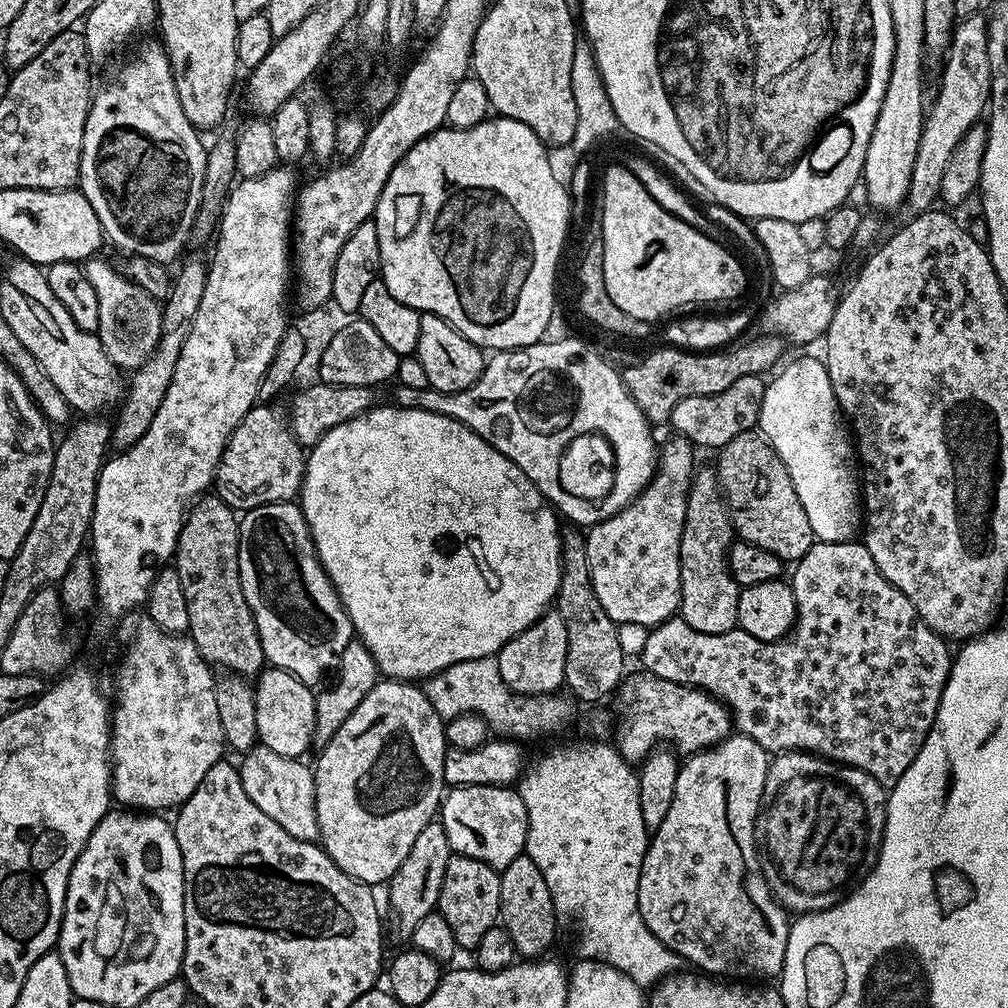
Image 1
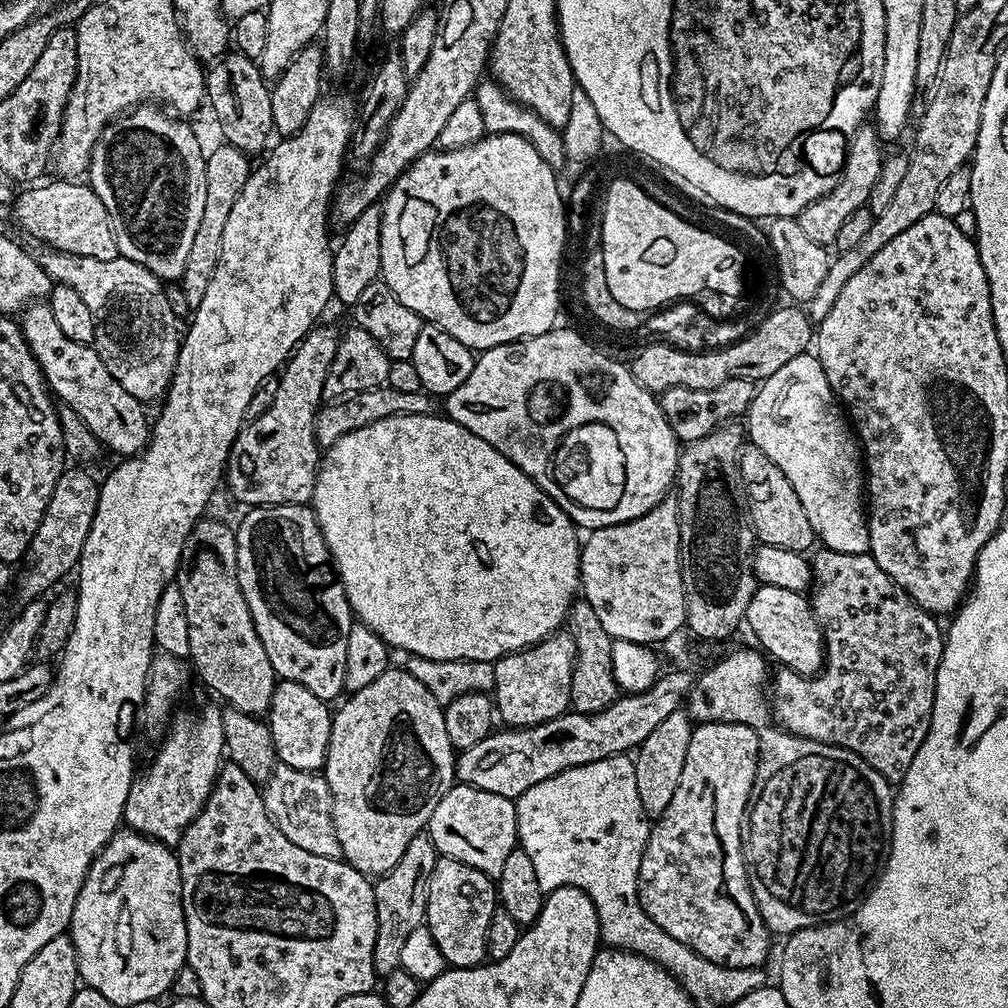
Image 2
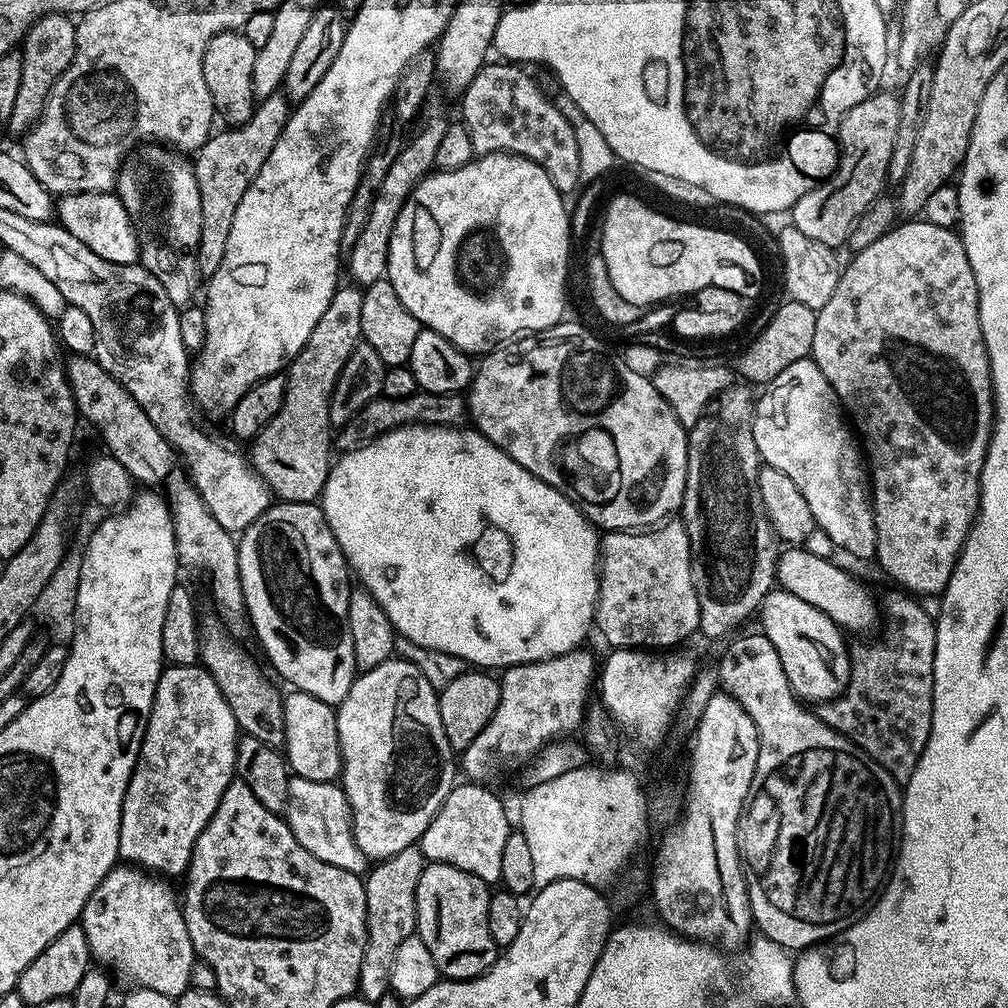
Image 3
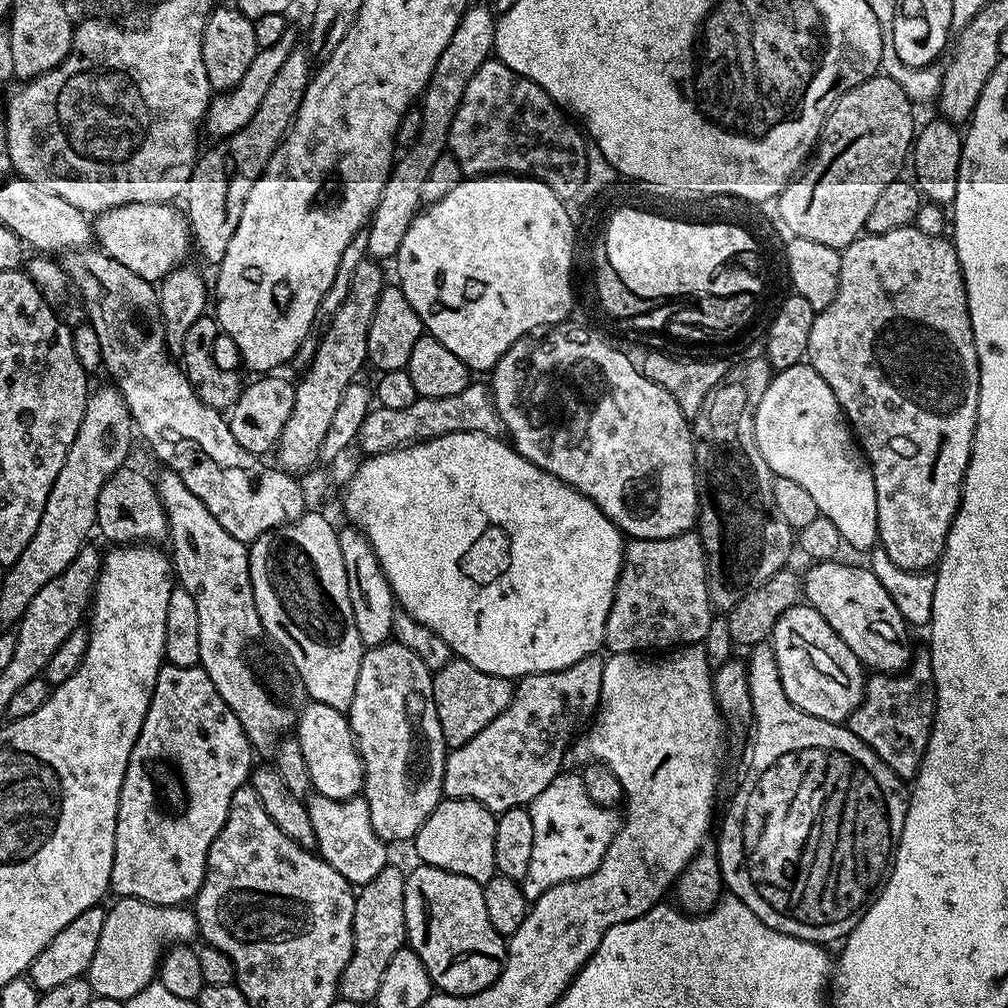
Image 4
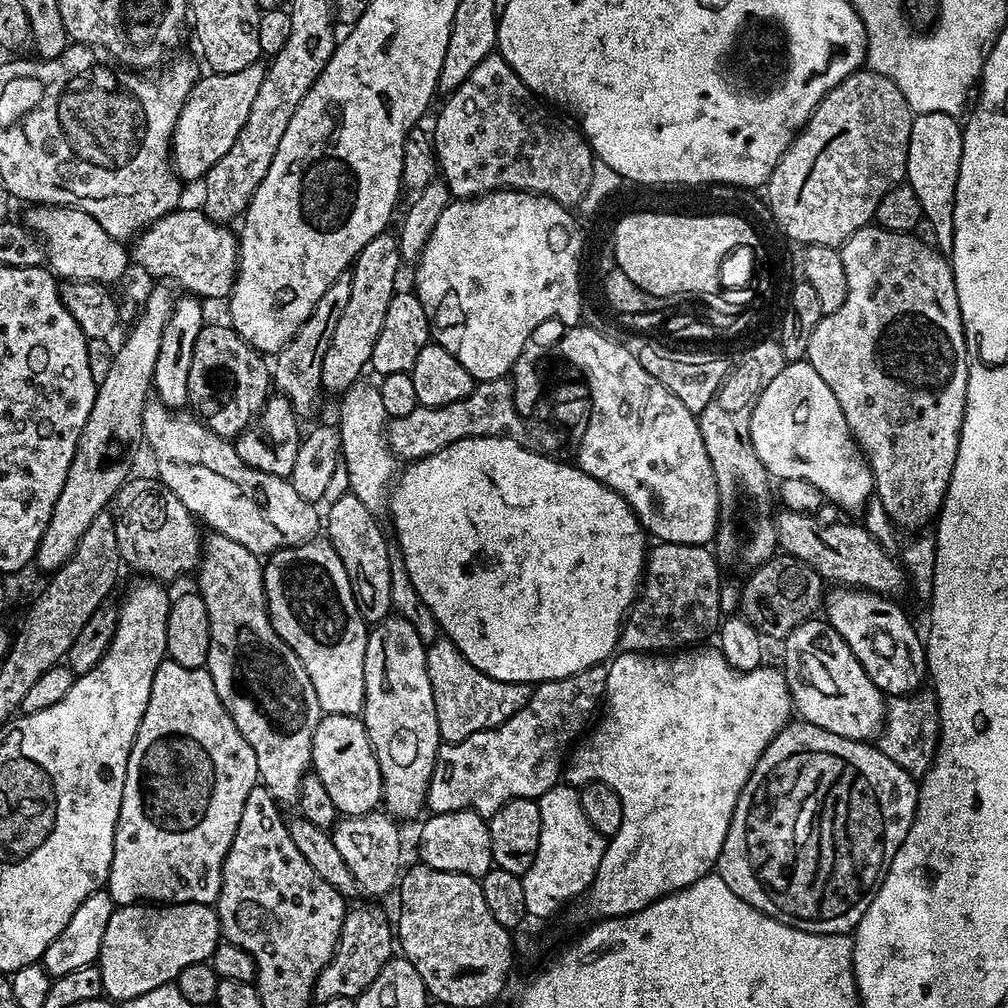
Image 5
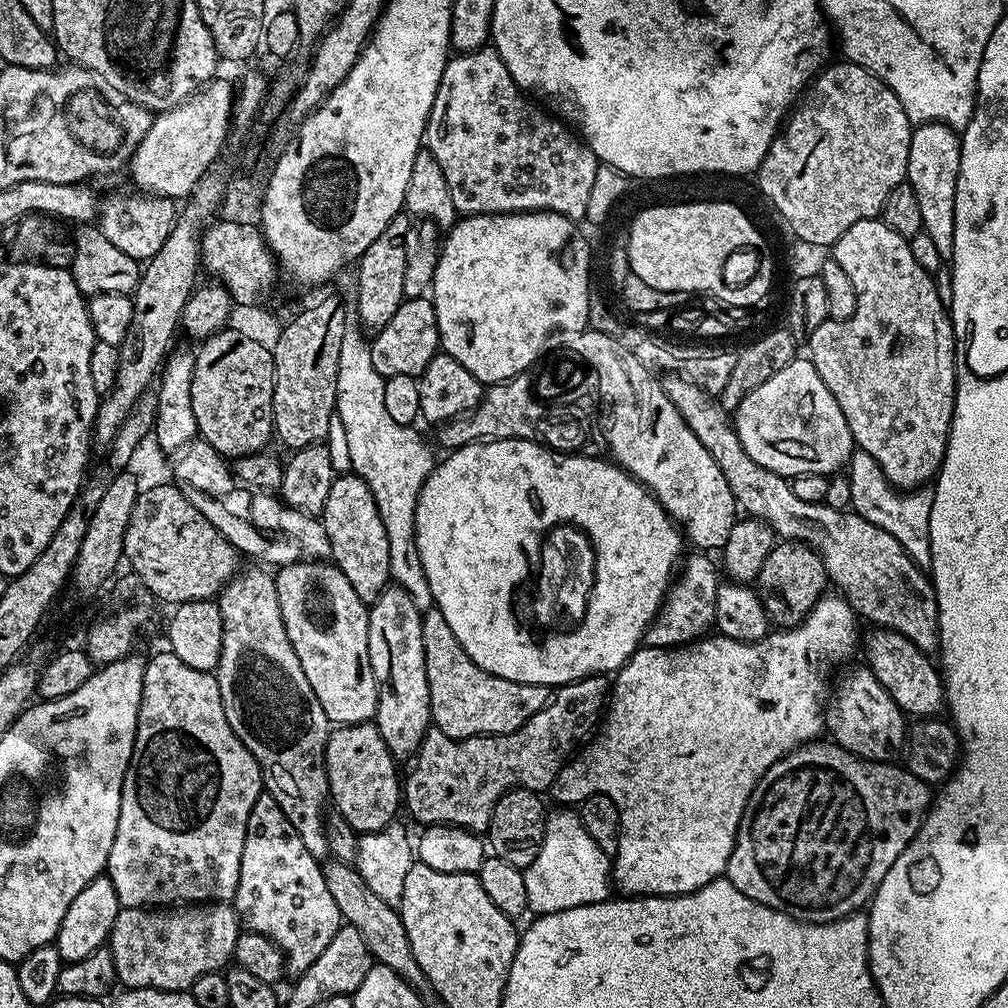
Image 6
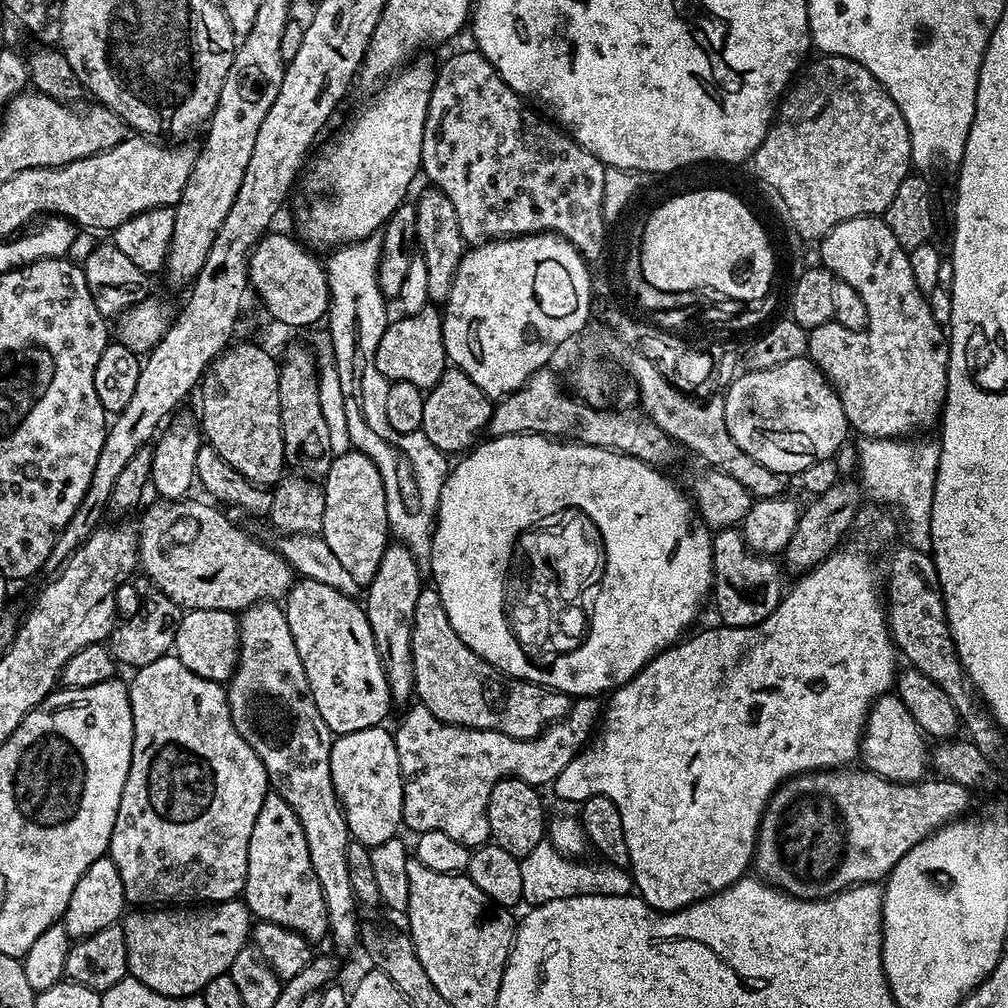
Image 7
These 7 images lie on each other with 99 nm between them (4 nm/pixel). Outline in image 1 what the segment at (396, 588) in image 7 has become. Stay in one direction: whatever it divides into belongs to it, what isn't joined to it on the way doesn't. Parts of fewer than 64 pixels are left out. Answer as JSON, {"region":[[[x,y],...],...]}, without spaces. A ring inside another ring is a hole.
{"region":[[[391,678],[377,679],[376,685],[368,691],[366,698],[354,706],[354,714],[338,726],[338,734],[330,738],[319,749],[320,757],[314,763],[314,775],[316,778],[316,813],[318,814],[318,830],[320,831],[319,843],[325,852],[328,853],[338,867],[352,877],[359,880],[361,884],[377,886],[383,882],[391,881],[393,874],[400,869],[402,862],[406,862],[406,854],[410,854],[410,846],[414,846],[414,838],[418,838],[418,833],[422,831],[422,826],[426,826],[439,813],[441,803],[446,795],[446,785],[442,766],[444,765],[444,753],[446,751],[446,741],[444,738],[445,721],[441,720],[438,710],[430,706],[430,698],[426,698],[423,687],[412,682],[393,680]]]}

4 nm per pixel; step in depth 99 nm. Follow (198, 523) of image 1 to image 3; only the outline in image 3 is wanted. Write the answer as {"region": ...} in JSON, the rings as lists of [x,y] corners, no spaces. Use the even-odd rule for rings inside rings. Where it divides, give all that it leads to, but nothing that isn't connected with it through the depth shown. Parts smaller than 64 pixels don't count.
{"region":[[[205,615],[200,622],[199,663],[212,675],[214,682],[218,682],[218,690],[222,690],[222,698],[226,698],[234,714],[237,729],[245,736],[258,738],[258,742],[266,742],[266,746],[283,749],[286,718],[282,692],[272,685],[271,678],[264,673],[265,665],[260,665],[236,640],[239,639],[230,634],[215,615]]]}

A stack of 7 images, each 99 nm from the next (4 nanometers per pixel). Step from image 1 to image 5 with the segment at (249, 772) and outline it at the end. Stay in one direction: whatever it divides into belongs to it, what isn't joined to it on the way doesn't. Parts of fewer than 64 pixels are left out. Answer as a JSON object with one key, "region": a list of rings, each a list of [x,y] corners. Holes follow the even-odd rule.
{"region":[[[383,811],[367,812],[365,816],[344,816],[337,819],[330,835],[338,854],[350,866],[357,885],[372,896],[384,896],[397,887],[402,876],[400,868],[400,828],[393,817]]]}

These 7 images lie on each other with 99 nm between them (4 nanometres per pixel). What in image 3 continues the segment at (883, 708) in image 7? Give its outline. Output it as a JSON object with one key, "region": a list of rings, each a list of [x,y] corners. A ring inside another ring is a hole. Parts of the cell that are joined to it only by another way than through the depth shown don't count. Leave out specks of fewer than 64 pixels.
{"region":[[[773,590],[760,603],[759,616],[759,627],[774,642],[774,650],[782,658],[782,670],[786,670],[786,678],[801,701],[834,700],[847,688],[852,661],[850,648],[847,643],[844,645],[845,633],[822,610],[810,606],[810,602],[802,602],[802,598],[794,598],[794,594]]]}

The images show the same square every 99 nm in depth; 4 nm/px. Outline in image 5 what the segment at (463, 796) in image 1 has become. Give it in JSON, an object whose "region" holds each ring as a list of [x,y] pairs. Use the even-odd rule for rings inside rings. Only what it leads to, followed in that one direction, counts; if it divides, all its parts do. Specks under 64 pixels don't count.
{"region":[[[437,812],[427,817],[420,832],[419,859],[434,870],[457,872],[477,878],[494,867],[490,850],[488,820],[476,812]]]}

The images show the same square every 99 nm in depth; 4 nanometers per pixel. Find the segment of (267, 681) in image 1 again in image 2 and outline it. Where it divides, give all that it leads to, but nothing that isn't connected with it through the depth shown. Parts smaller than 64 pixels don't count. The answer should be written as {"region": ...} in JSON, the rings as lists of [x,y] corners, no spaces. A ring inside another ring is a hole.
{"region":[[[280,680],[277,683],[266,713],[266,723],[274,738],[276,758],[279,763],[303,772],[319,773],[323,769],[333,717],[328,708],[329,705],[325,701],[310,694],[310,690],[306,690],[306,686],[298,682]]]}

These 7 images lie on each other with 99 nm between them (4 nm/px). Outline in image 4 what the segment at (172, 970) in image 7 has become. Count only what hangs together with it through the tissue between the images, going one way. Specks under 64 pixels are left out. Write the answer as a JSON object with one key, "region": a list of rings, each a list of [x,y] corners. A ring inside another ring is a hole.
{"region":[[[121,896],[115,902],[117,904],[104,913],[102,938],[98,938],[94,958],[90,958],[86,979],[97,997],[126,1002],[157,979],[165,951],[197,939],[198,929],[195,911],[188,906],[147,904],[129,896]]]}

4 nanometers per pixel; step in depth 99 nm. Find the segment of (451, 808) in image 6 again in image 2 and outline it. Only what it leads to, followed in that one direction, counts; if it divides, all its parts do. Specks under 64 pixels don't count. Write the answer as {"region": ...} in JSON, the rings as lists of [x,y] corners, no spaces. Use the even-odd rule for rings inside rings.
{"region":[[[557,630],[544,640],[531,644],[528,648],[520,648],[504,656],[494,664],[494,712],[501,725],[509,728],[529,728],[542,722],[550,722],[550,718],[558,718],[569,711],[572,699],[570,698],[570,678],[574,674],[576,661],[576,647],[574,638],[566,630]]]}

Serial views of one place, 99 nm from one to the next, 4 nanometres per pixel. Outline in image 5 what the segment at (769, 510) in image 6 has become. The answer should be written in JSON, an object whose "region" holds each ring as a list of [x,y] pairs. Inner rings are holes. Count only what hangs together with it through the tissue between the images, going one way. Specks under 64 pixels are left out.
{"region":[[[780,510],[775,513],[776,521],[776,543],[781,549],[794,559],[808,564],[820,575],[824,582],[830,582],[836,586],[847,586],[850,588],[863,588],[865,592],[879,592],[881,594],[896,594],[906,588],[905,570],[901,561],[887,552],[888,548],[883,543],[872,537],[864,528],[863,523],[844,524],[837,522],[823,525],[818,522],[815,515],[807,512],[790,512]]]}

